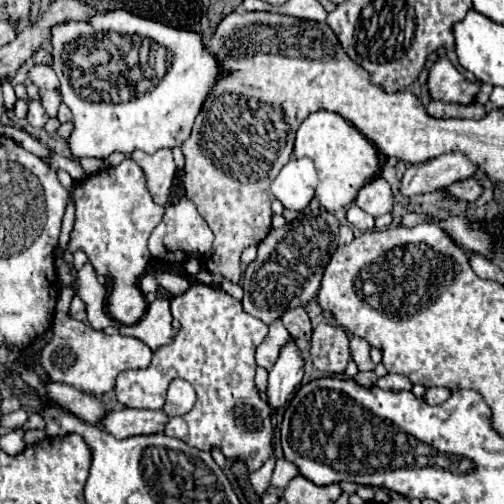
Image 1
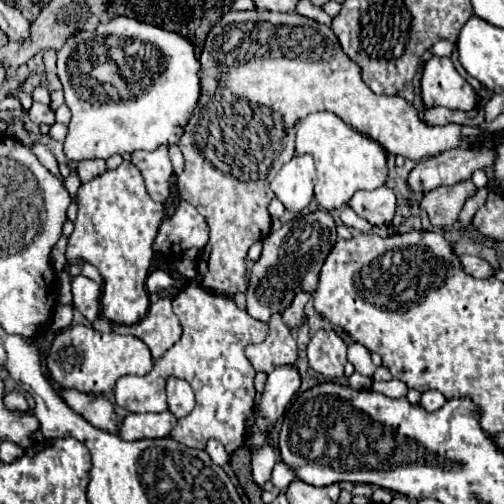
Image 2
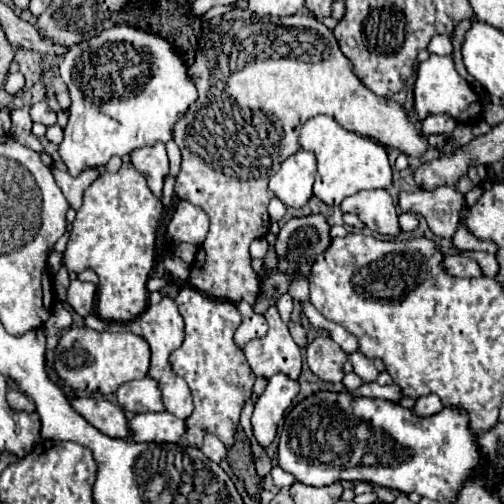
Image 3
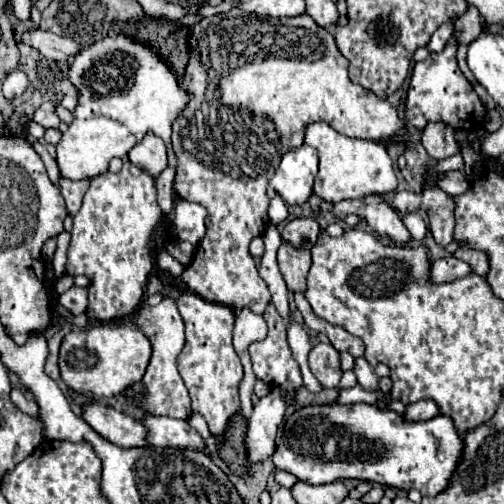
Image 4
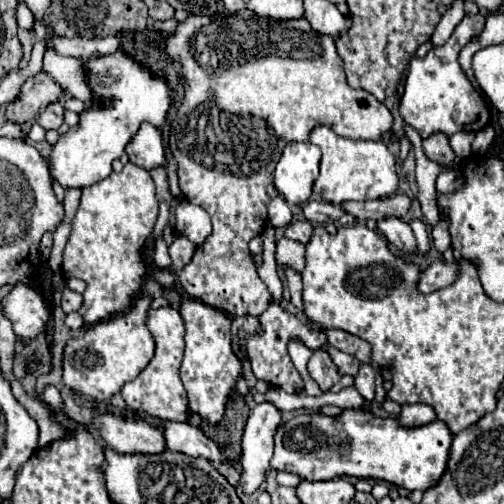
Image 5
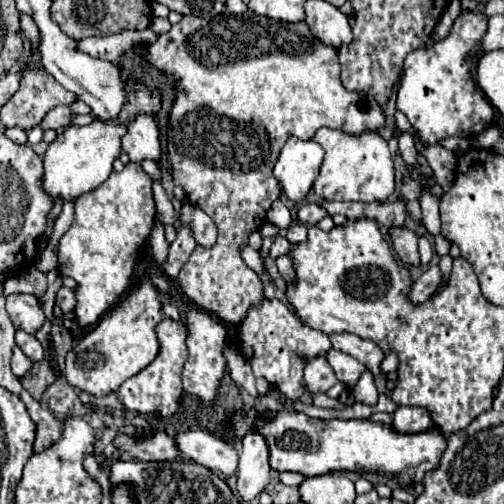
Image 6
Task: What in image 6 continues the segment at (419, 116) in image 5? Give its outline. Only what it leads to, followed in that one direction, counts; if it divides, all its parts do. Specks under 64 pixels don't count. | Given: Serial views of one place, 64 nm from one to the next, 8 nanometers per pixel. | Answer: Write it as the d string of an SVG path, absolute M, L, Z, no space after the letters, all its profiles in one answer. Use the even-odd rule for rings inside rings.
M464 12L452 26L450 34L432 48L420 48L406 56L404 74L398 90L396 108L406 114L424 142L438 142L454 134L480 134L494 124L494 108L478 90L472 78L470 52L486 32L488 16Z

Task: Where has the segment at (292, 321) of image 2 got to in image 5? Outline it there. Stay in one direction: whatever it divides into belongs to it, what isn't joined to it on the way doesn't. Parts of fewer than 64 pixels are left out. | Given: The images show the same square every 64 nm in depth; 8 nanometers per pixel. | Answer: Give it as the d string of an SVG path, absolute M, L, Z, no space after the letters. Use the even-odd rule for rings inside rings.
M288 238L278 240L278 246L276 246L276 262L278 262L279 266L290 266L301 274L305 267L304 256L305 246L300 244L300 242L294 242L294 240L288 240Z

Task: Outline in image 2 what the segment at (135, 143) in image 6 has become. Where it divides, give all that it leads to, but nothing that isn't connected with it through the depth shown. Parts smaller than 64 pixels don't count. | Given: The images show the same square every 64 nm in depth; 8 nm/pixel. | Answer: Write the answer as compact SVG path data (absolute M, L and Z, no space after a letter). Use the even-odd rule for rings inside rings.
M160 146L154 152L132 152L132 164L138 166L146 180L148 194L156 202L164 202L168 198L168 188L170 188L170 178L174 174L170 158L168 158L168 148Z

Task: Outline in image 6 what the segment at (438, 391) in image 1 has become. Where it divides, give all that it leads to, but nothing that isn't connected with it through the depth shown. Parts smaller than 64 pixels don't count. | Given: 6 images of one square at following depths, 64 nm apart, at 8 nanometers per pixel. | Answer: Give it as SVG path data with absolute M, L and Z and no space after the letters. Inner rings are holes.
M398 406L398 410L394 412L394 420L392 420L394 430L398 432L424 432L432 426L432 418L430 412L426 408L416 408L416 406Z

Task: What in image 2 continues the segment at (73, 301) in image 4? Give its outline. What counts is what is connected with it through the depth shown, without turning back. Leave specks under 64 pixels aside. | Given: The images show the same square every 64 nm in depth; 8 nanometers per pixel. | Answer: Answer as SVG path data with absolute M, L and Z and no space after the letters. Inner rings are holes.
M76 276L72 282L72 296L74 308L78 308L90 322L100 318L100 284L86 276Z

